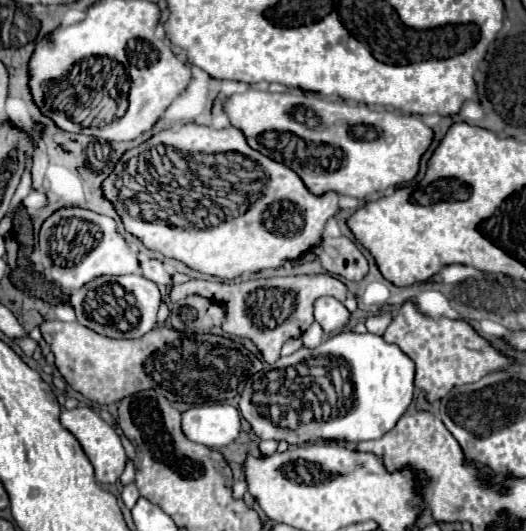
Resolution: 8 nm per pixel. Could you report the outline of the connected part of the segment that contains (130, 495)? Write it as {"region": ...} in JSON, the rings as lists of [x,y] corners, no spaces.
{"region":[[[133,482],[127,484],[127,486],[123,486],[121,500],[123,500],[123,504],[125,504],[127,508],[133,508],[135,502],[137,502],[137,498],[139,498],[139,490],[137,490],[137,486],[135,486]]]}

